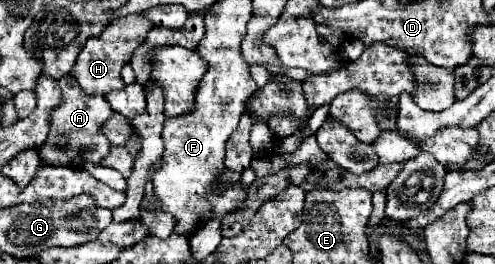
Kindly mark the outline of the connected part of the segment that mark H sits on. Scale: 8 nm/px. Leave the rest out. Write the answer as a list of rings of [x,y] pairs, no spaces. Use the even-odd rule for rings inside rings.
[[[124,16],[118,18],[116,24],[110,24],[108,28],[104,28],[104,32],[100,34],[100,38],[96,40],[88,40],[88,44],[84,44],[78,62],[74,64],[70,76],[74,76],[78,80],[78,84],[82,86],[82,90],[86,94],[108,94],[112,90],[120,90],[124,88],[120,70],[130,62],[134,50],[146,40],[146,34],[154,28],[156,24],[152,24],[146,16]]]

